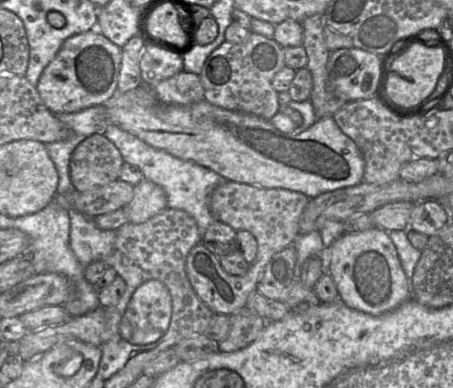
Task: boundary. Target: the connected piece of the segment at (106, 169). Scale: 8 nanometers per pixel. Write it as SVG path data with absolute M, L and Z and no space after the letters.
M102 133L83 140L72 152L70 180L79 192L89 191L119 180L123 158Z

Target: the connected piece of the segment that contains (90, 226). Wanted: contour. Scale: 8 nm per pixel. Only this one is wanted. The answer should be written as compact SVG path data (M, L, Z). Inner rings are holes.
M69 209L68 213L70 217L70 247L78 261L83 267L95 261L107 262L113 253L116 232L99 229L93 218L87 217L74 209Z

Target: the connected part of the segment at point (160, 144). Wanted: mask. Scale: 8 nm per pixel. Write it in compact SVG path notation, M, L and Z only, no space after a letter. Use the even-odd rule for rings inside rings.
M142 82L135 89L117 93L102 105L108 108L108 123L117 125L153 148L213 170L225 180L265 189L296 191L309 199L325 192L352 187L363 181L365 162L362 153L353 140L340 130L333 116L318 119L313 126L299 134L287 134L275 128L269 120L222 109L206 100L189 105L163 104L158 101L153 89Z

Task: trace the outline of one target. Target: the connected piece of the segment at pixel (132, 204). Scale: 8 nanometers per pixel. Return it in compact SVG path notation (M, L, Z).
M144 179L134 186L132 200L123 208L128 223L141 224L167 208L167 197L162 187Z

